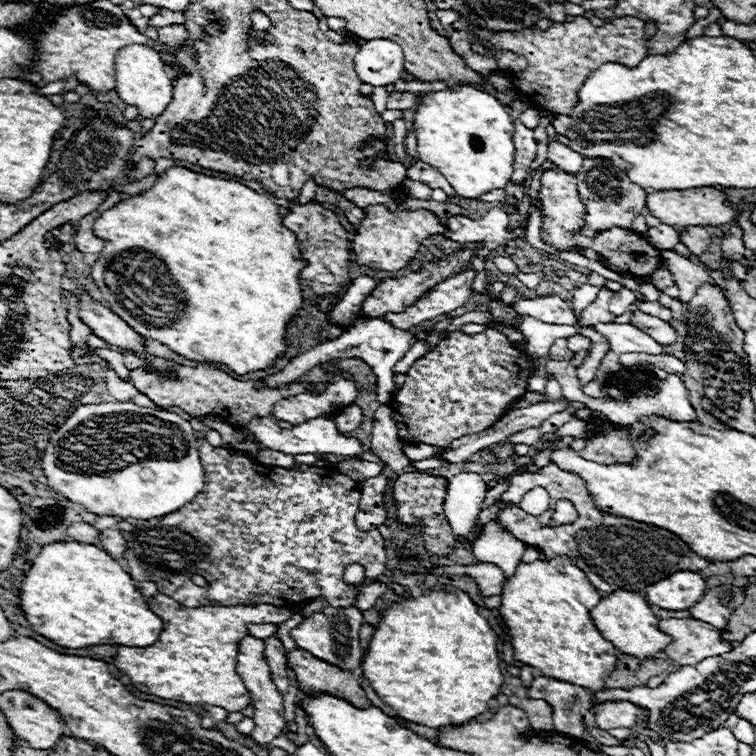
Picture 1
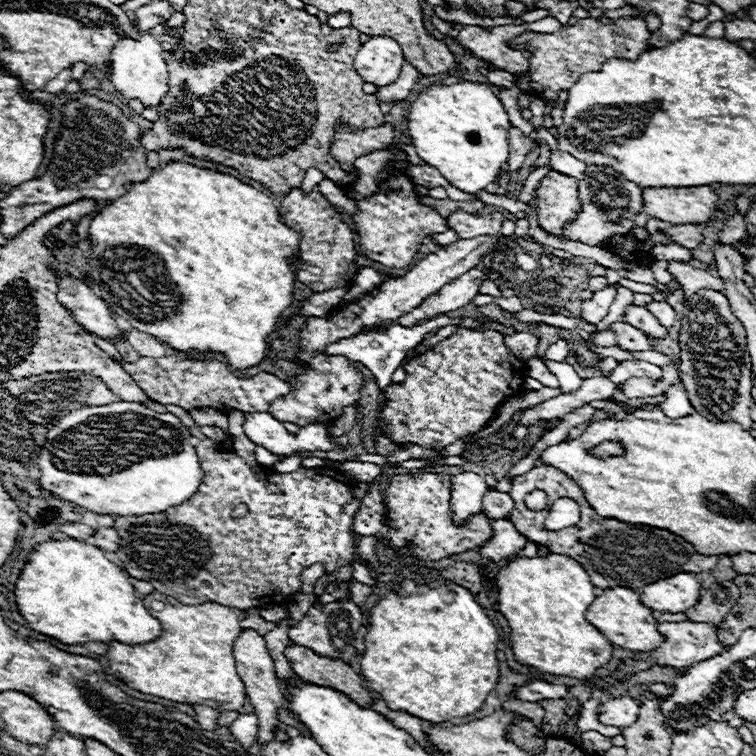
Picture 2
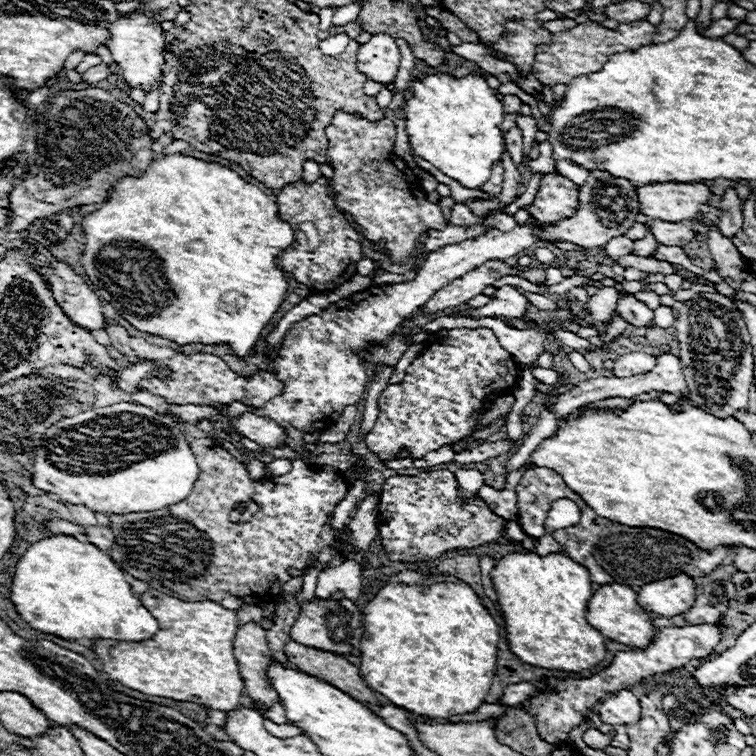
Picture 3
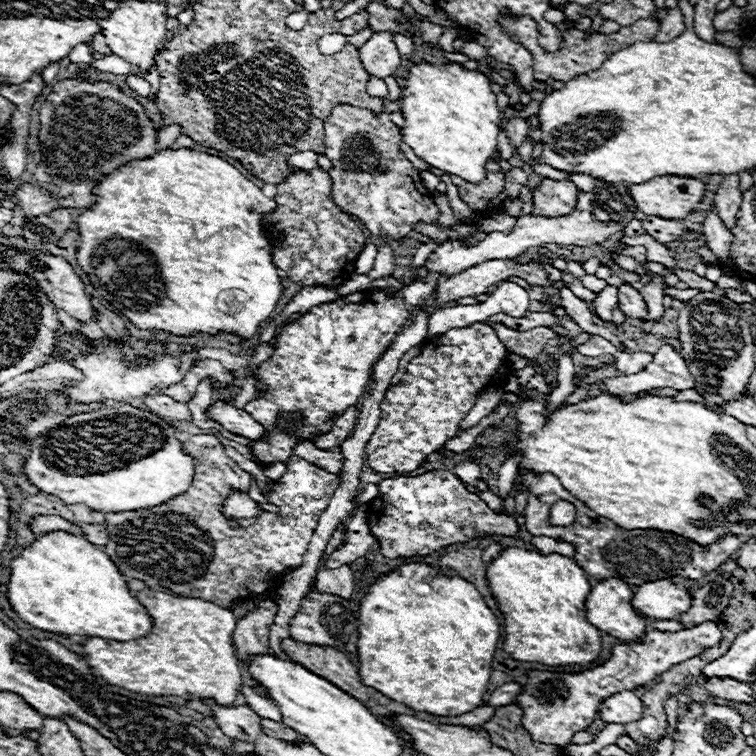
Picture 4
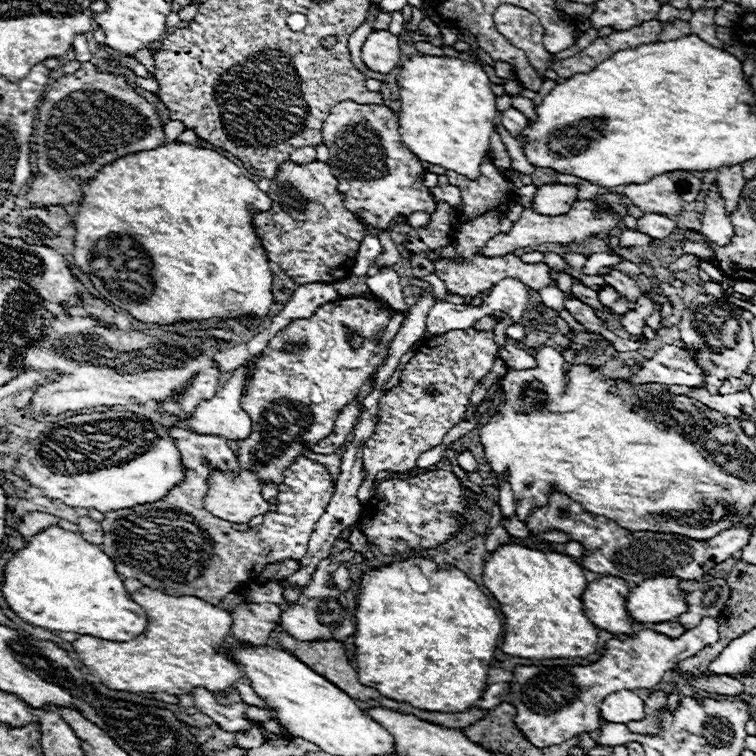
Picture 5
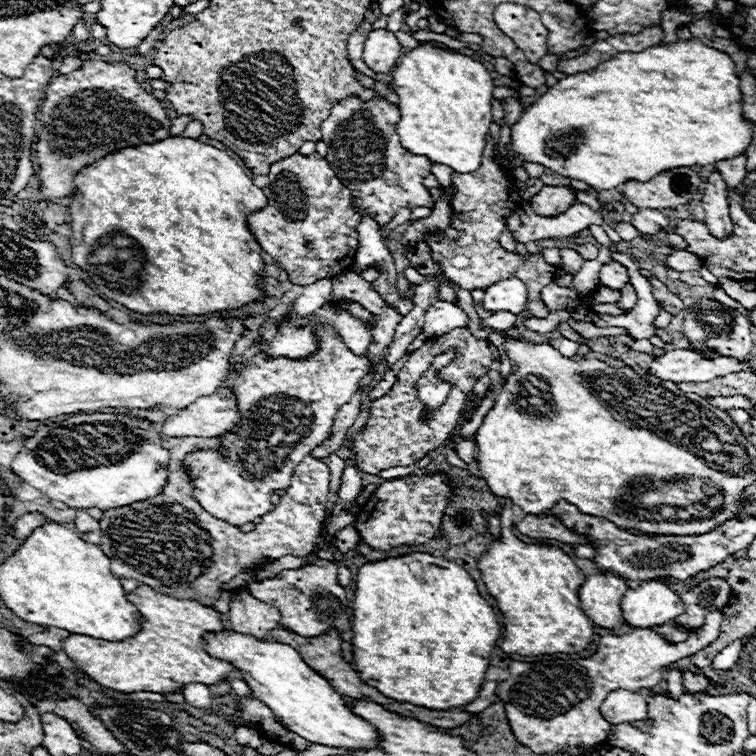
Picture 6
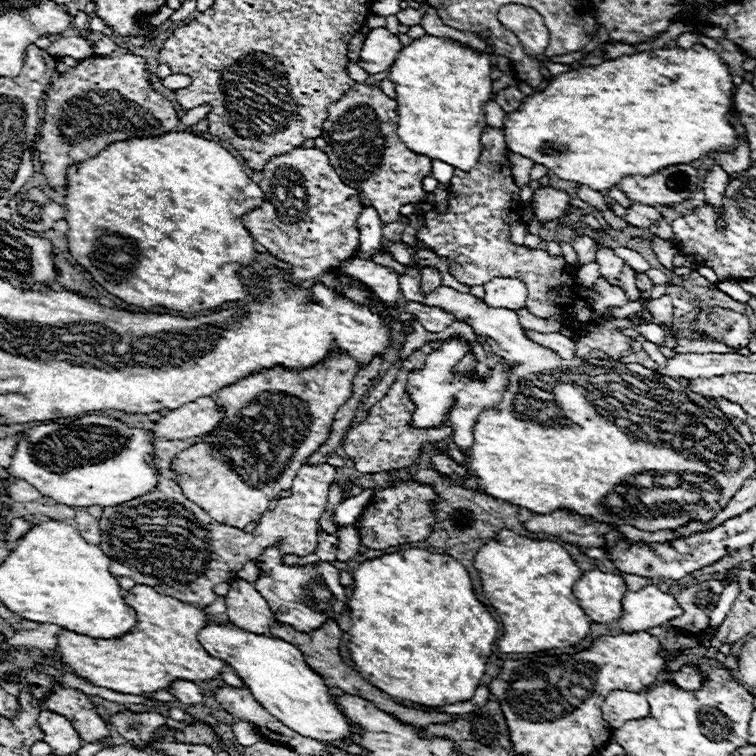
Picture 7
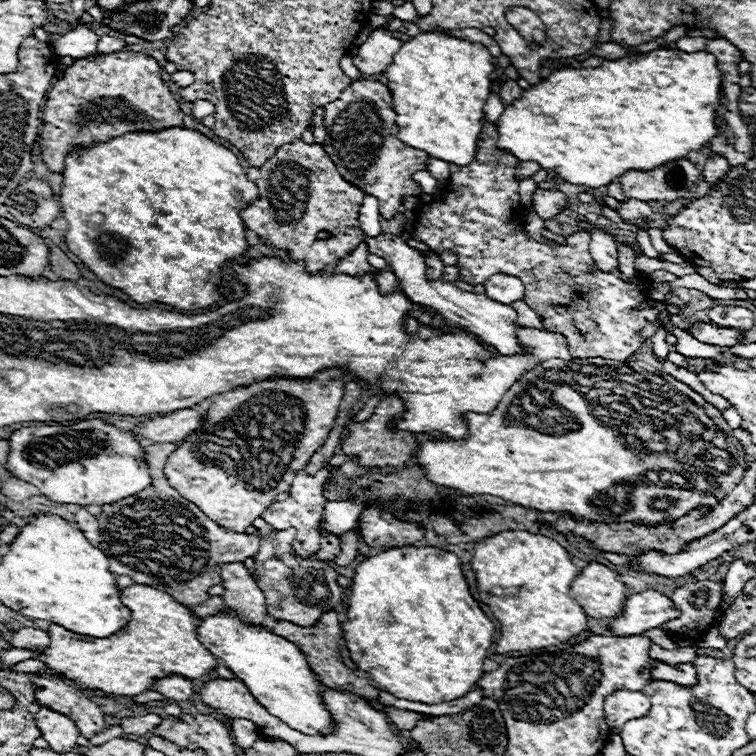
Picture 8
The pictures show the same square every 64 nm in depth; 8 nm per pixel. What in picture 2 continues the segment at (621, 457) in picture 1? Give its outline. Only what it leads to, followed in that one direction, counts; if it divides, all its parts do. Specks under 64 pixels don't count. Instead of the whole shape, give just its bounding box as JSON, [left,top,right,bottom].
[592,442,622,456]

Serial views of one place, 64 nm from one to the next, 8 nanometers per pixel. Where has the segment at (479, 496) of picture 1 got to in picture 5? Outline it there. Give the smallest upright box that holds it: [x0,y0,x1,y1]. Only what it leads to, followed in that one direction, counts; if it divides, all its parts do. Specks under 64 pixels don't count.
[456,448,476,472]

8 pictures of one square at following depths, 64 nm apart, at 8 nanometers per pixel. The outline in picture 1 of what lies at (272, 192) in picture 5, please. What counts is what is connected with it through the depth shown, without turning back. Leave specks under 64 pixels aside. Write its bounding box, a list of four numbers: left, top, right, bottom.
[282,200,350,296]

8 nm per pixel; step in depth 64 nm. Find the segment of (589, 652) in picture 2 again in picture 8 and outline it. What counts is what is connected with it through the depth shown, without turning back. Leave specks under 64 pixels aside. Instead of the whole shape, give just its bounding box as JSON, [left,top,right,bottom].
[470,530,588,654]

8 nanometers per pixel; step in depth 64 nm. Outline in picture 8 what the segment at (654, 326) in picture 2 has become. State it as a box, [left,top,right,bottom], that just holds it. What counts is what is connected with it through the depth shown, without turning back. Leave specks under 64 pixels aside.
[590,230,618,270]

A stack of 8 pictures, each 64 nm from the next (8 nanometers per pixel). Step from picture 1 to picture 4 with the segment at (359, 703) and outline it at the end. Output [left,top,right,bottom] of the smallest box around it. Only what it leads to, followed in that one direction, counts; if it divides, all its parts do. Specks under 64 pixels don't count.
[282,638,390,712]

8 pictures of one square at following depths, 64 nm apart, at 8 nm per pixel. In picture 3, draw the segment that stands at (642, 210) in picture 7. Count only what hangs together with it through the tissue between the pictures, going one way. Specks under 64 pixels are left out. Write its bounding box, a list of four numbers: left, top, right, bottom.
[646,220,696,246]

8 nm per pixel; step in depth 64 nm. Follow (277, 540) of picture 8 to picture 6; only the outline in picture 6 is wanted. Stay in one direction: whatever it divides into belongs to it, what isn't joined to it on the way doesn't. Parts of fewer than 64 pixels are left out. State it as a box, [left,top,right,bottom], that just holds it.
[248,560,350,636]

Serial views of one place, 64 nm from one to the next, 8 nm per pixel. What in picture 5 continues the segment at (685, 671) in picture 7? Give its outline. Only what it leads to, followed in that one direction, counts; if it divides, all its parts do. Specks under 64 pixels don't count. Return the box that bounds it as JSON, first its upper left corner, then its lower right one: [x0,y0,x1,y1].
[688,676,744,696]

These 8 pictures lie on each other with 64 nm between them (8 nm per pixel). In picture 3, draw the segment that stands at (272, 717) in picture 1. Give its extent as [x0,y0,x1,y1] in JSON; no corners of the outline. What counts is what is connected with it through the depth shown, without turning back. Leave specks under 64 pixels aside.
[234,622,278,706]

